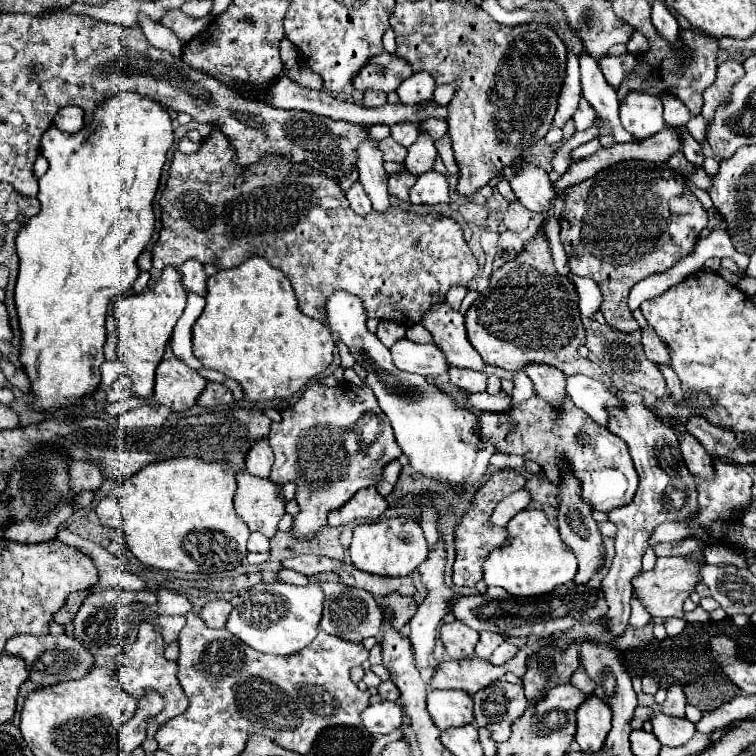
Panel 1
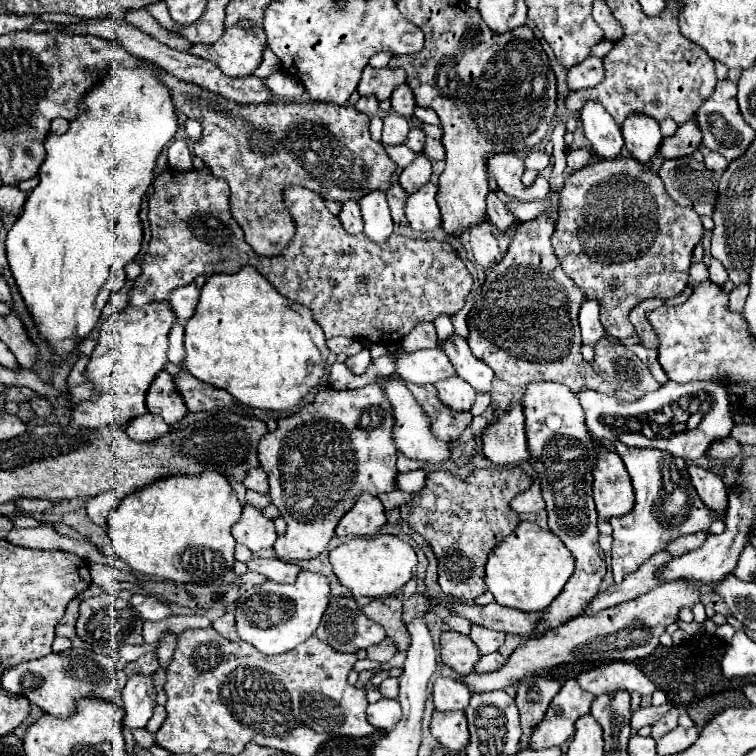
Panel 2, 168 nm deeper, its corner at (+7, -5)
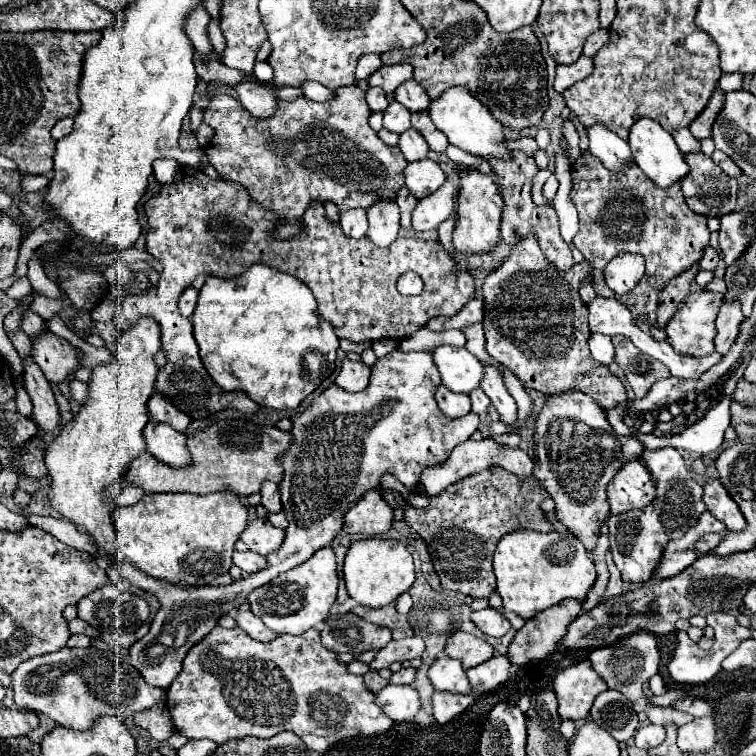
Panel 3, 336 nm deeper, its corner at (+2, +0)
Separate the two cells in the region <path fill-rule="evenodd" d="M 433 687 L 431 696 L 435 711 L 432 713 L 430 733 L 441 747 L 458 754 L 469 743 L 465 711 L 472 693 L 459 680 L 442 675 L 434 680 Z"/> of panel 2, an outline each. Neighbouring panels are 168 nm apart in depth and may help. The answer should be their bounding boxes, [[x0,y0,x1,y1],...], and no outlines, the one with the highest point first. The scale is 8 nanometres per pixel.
[[432,677,472,712],[430,711,469,754]]

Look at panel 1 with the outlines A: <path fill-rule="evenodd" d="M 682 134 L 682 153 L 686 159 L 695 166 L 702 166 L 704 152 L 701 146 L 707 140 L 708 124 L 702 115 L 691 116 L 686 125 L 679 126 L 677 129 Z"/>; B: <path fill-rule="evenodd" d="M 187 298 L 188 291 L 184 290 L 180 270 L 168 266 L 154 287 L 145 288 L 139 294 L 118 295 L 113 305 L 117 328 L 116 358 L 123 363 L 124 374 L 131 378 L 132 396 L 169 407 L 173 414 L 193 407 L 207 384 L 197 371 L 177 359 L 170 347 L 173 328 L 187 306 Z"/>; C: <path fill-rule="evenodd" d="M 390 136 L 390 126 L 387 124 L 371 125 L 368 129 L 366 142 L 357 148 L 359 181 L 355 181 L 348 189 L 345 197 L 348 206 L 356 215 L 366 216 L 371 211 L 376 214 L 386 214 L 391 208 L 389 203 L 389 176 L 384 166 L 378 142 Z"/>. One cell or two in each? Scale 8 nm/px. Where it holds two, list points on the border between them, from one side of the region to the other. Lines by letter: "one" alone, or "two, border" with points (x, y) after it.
A: two, border (684, 125), (690, 136), (700, 146)
B: two, border (169, 346), (165, 349), (155, 370), (153, 399)
C: two, border (359, 181), (366, 195), (372, 209)

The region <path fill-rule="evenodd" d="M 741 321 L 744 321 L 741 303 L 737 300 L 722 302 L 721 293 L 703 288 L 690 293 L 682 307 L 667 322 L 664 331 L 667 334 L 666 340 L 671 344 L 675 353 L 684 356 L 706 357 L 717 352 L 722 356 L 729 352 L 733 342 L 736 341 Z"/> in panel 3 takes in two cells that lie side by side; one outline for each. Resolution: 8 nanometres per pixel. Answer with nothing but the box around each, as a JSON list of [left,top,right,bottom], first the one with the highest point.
[[664,289,722,357],[713,300,744,356]]

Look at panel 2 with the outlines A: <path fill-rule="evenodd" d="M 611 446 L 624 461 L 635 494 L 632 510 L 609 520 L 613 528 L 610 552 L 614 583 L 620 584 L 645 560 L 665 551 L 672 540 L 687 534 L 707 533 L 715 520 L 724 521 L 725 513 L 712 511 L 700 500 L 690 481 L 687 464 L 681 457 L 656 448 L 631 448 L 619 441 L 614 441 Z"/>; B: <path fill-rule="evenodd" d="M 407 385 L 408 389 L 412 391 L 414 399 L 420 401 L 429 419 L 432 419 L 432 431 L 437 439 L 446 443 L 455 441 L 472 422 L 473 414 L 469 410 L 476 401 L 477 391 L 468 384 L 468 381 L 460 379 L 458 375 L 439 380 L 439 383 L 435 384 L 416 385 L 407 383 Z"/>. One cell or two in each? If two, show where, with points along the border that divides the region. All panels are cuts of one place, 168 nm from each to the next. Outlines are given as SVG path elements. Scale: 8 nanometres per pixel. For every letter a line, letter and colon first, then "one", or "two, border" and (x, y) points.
A: one
B: two, border (434, 384), (437, 397), (446, 406), (453, 410), (468, 411)

